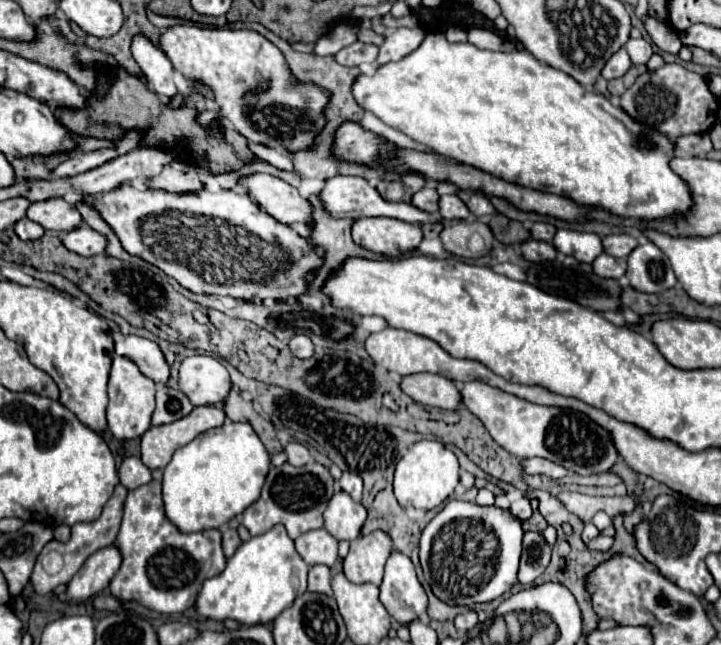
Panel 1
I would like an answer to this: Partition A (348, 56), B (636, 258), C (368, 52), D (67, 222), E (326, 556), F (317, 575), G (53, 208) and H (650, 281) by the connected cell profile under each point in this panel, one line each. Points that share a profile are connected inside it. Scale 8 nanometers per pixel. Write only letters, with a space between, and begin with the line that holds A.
A C
B H
D G
E
F

